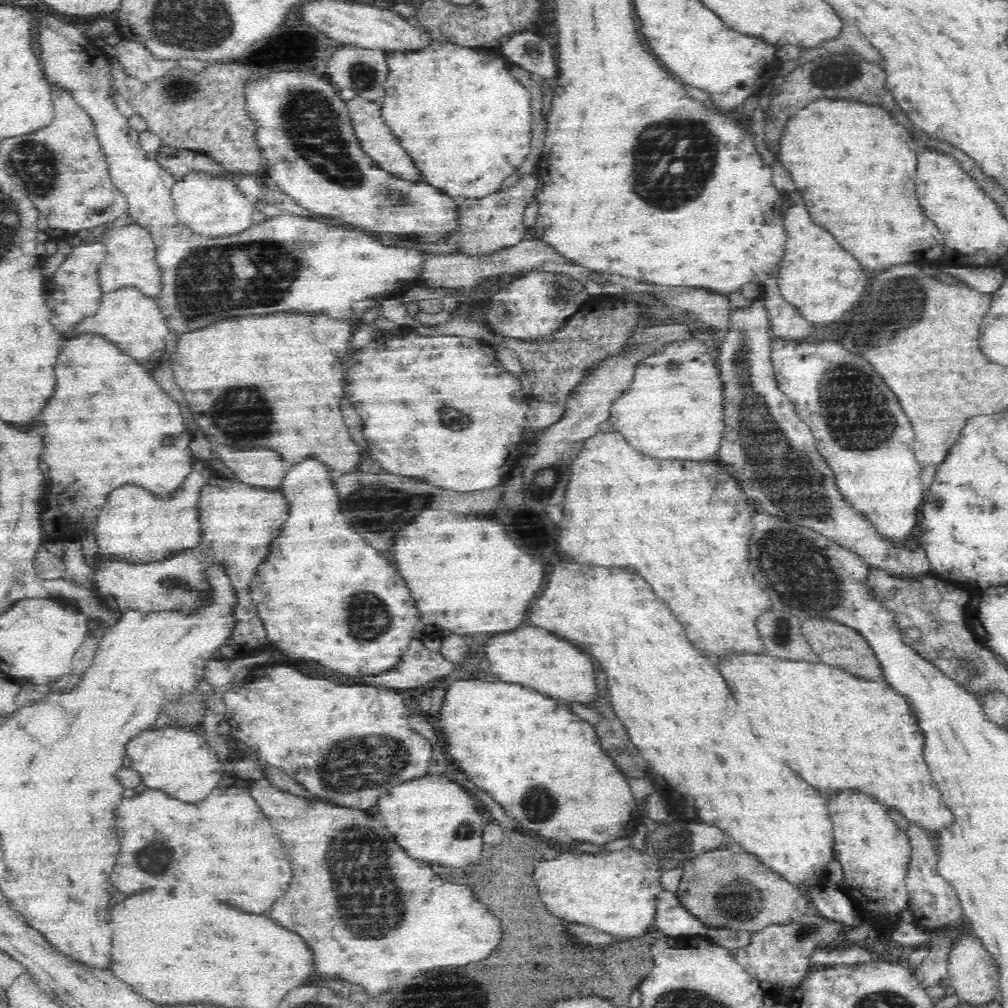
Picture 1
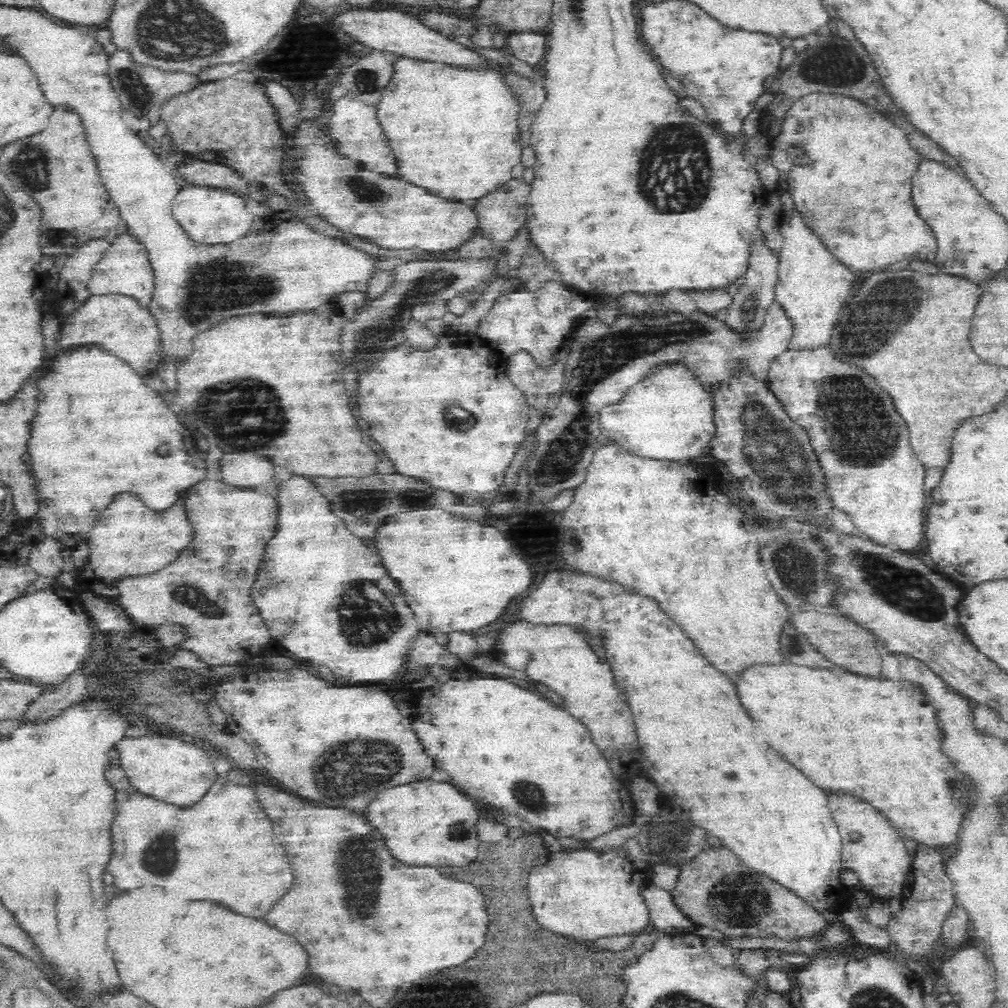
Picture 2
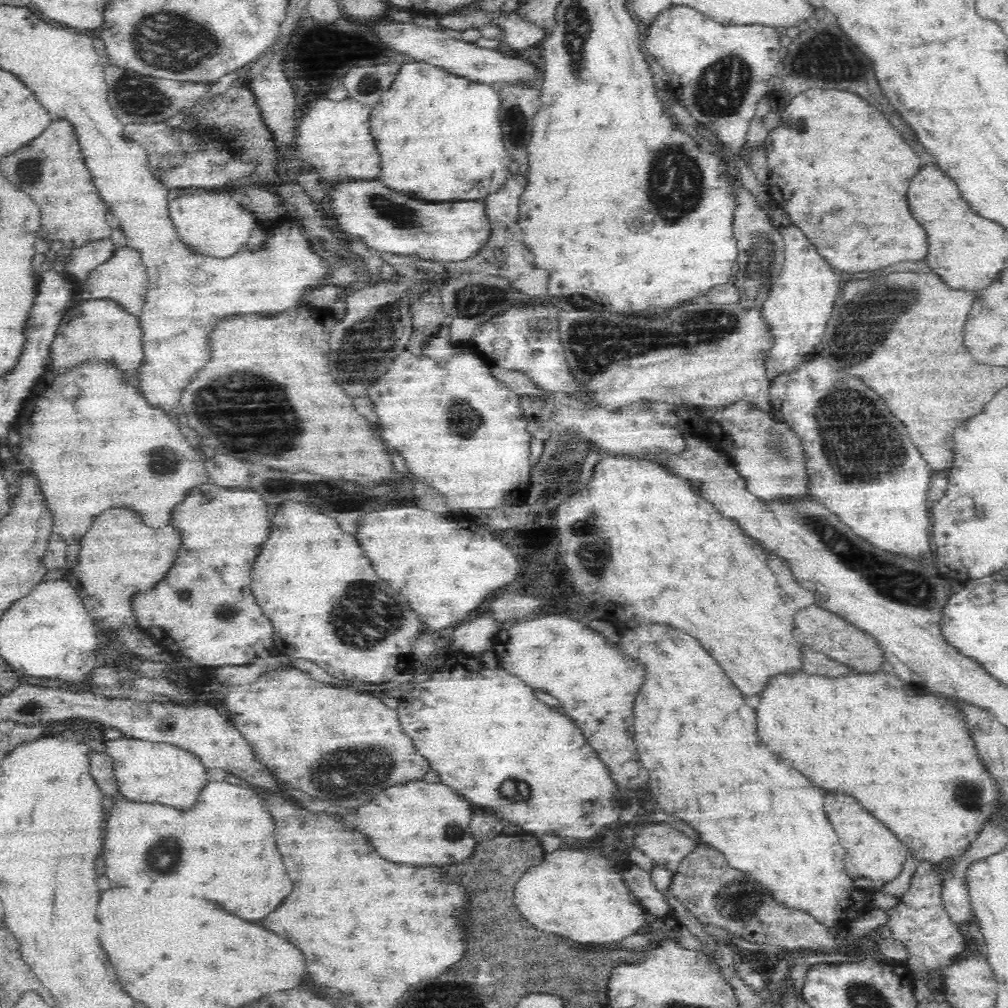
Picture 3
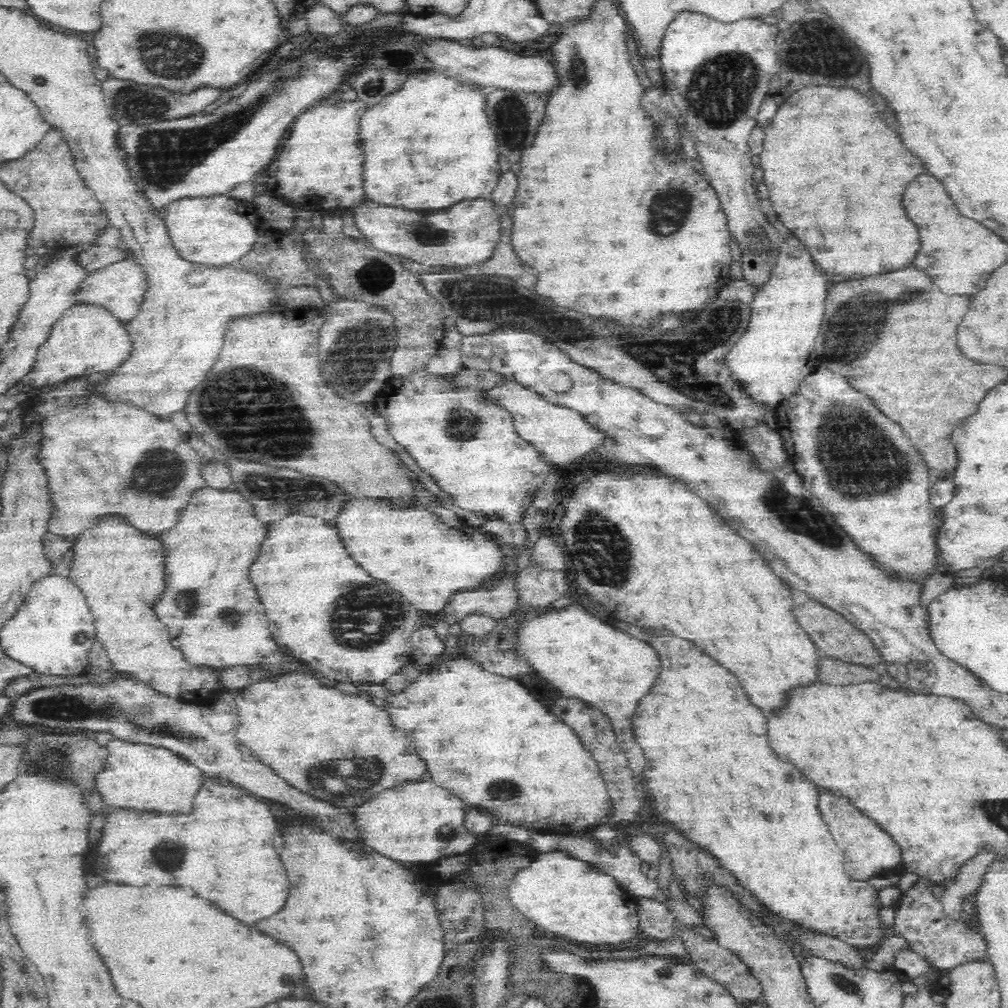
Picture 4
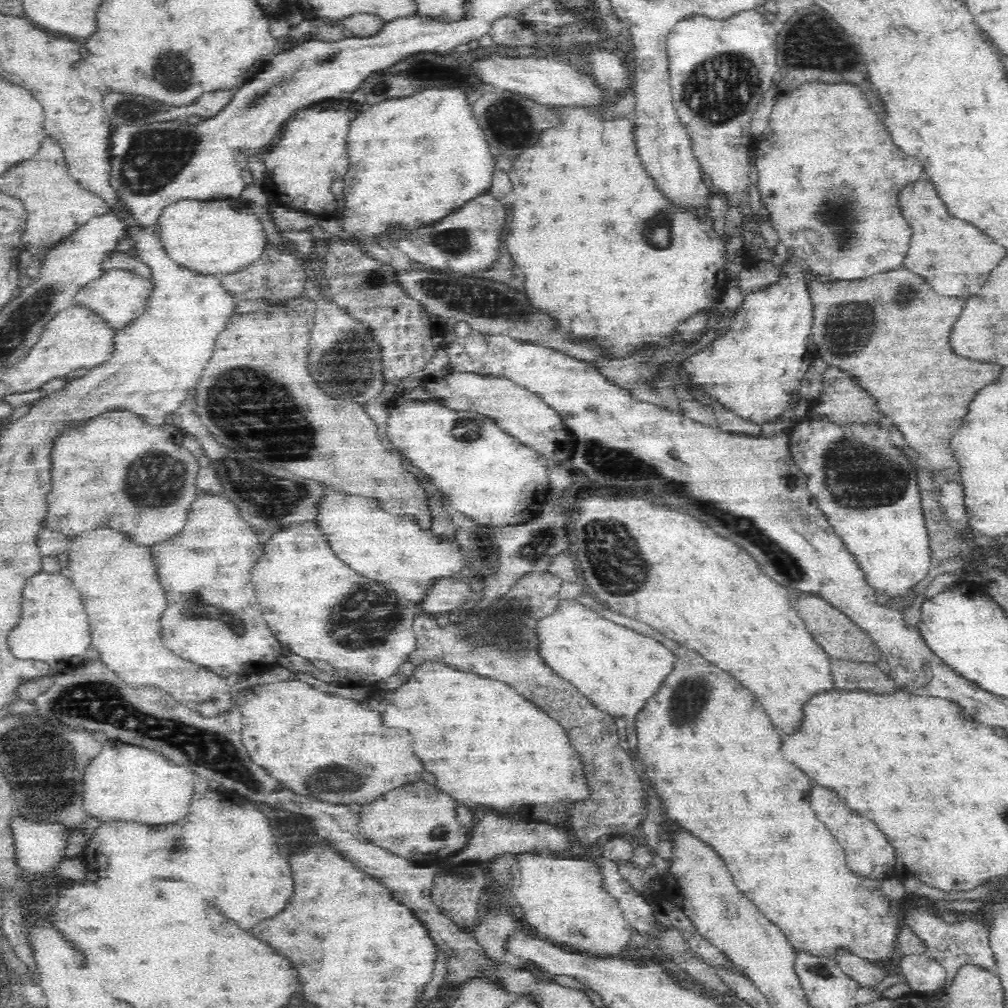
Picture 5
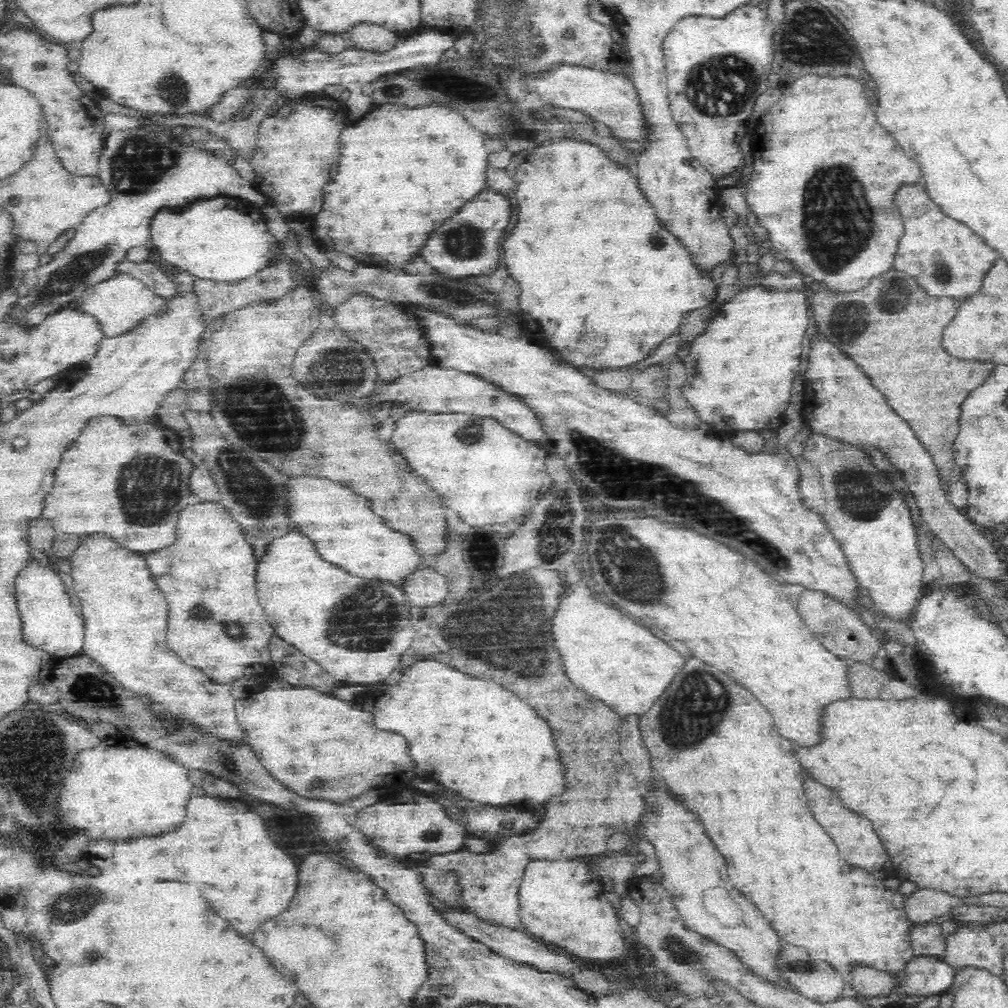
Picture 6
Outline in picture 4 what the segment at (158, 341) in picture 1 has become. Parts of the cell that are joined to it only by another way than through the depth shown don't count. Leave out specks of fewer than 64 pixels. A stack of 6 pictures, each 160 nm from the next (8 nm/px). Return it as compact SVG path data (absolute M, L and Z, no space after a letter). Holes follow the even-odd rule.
M77 302L52 325L48 339L38 348L34 368L14 384L40 389L90 372L112 372L130 351L131 341L125 323L114 318L102 306Z

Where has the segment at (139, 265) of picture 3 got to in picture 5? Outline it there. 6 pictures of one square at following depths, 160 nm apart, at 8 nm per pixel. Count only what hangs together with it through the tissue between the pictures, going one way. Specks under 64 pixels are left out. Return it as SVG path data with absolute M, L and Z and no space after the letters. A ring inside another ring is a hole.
M112 269L103 272L100 278L89 282L73 298L74 304L88 308L101 316L114 331L126 328L132 320L136 320L145 311L147 300L154 292L151 280L146 280L135 272L122 269Z

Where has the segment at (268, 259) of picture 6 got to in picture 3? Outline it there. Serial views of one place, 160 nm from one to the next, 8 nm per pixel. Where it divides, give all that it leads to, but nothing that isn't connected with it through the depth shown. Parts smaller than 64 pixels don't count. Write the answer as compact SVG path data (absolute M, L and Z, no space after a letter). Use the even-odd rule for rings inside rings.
M220 190L194 191L190 194L178 193L169 198L169 217L179 239L190 246L196 254L212 256L212 258L230 258L246 246L252 231L258 225L257 218L240 203L230 198L228 193L220 194Z

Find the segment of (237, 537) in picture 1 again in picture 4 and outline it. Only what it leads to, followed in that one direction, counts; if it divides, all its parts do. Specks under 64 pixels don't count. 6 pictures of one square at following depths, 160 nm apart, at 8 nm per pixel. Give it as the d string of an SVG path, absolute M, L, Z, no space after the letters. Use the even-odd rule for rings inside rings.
M206 486L194 492L190 504L186 506L180 524L170 528L170 532L161 532L160 542L164 550L164 574L166 574L166 592L162 600L156 603L154 611L160 622L170 630L169 638L177 649L182 651L183 657L191 664L212 667L217 670L233 666L254 666L278 652L278 646L270 638L268 622L264 608L258 600L256 588L250 582L248 568L260 554L260 544L266 536L266 528L258 524L248 500L242 500L238 492L220 492ZM226 610L234 610L240 620L230 622L222 620Z

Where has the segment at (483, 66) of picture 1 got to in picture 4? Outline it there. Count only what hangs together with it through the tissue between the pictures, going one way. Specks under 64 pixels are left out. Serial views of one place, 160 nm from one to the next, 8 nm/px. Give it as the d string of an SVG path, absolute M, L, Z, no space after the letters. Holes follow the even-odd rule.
M431 70L409 74L408 80L404 82L404 86L398 92L389 94L384 100L378 102L376 106L368 108L359 120L362 154L364 154L364 164L362 164L362 190L364 190L362 203L370 204L372 202L372 204L384 204L384 206L392 208L406 208L406 210L422 213L424 210L426 212L442 211L466 199L477 199L480 197L490 199L490 194L492 194L497 185L496 176L498 174L496 174L496 168L499 167L496 166L496 160L498 160L499 154L497 152L498 139L494 130L490 128L488 117L484 114L484 103L485 97L480 90L470 90L468 86L456 82L456 78L452 80L452 78L446 78L446 76Z

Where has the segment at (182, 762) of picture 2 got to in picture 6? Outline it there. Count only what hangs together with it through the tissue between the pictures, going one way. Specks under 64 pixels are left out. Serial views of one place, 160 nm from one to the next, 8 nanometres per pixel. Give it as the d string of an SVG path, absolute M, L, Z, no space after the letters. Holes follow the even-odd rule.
M132 738L118 740L116 743L106 743L106 740L102 740L98 746L78 752L68 776L62 780L58 800L54 806L58 829L82 832L88 840L128 840L144 834L154 836L172 832L184 820L186 802L192 796L190 792L196 789L192 784L193 782L188 780L186 768L176 764L164 752L158 752Z

